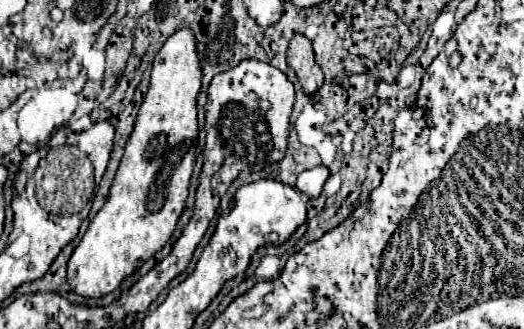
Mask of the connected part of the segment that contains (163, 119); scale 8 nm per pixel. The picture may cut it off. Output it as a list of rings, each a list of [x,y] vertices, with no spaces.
[[[182,28],[154,56],[150,86],[124,146],[110,194],[68,260],[66,280],[76,294],[102,298],[114,292],[126,276],[160,252],[172,236],[186,206],[196,156],[196,96],[200,80],[202,70],[192,32]]]

